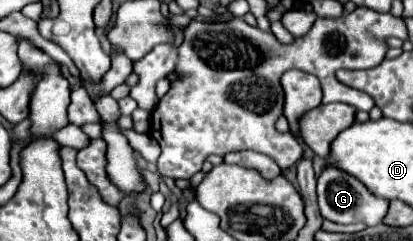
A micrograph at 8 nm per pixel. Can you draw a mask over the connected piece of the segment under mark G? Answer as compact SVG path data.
M328 165L322 169L322 175L318 177L318 205L320 205L322 217L328 221L376 225L386 217L390 201L368 191L368 187L364 183L360 183L356 177L348 175L346 171L342 171L334 165Z

